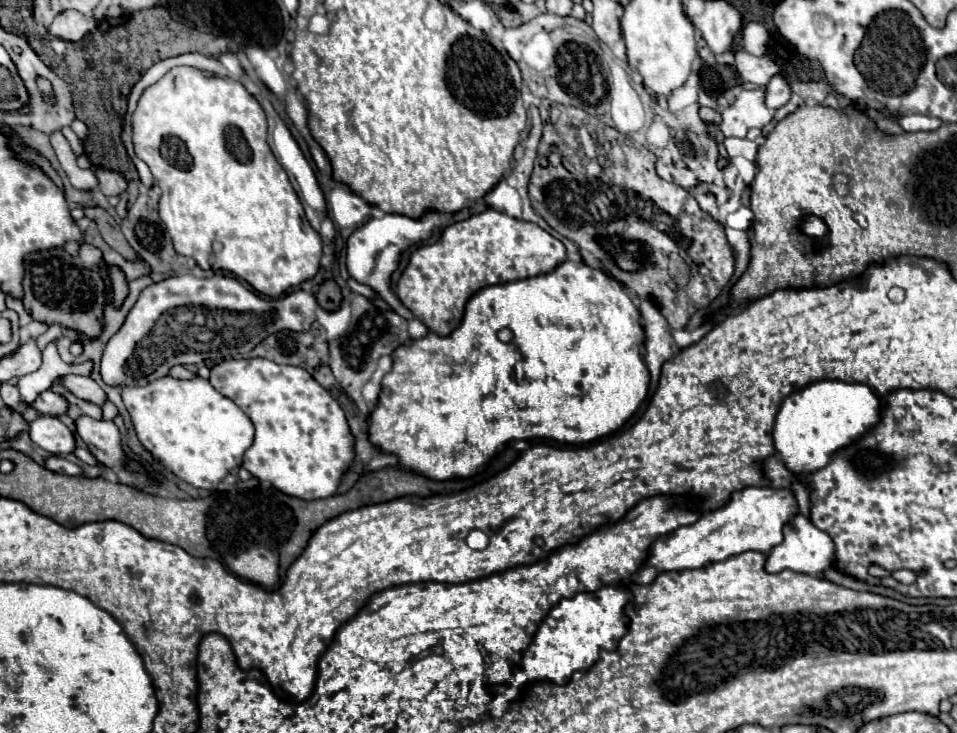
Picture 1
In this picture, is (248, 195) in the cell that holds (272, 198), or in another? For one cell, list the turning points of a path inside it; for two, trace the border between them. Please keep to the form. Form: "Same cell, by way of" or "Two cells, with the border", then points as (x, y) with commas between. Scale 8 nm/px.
Same cell, by way of (260, 198)

